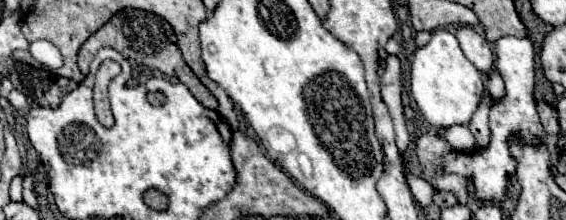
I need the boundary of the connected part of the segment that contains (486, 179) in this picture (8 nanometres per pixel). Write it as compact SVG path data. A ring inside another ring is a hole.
M501 37L495 41L495 69L507 79L507 93L493 99L489 129L491 141L479 151L449 151L443 155L443 167L435 173L461 173L471 181L473 195L477 201L503 203L509 199L507 181L517 171L517 159L511 155L511 141L517 145L539 145L547 139L547 131L537 113L535 101L535 47L529 37Z

